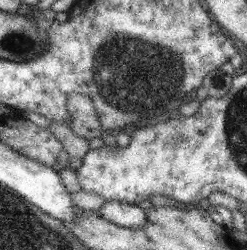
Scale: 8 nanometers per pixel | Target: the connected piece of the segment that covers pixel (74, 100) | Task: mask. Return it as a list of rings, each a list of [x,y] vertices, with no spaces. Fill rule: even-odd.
[[[76,92],[69,93],[65,108],[72,133],[87,140],[100,136],[102,129],[90,98]]]

